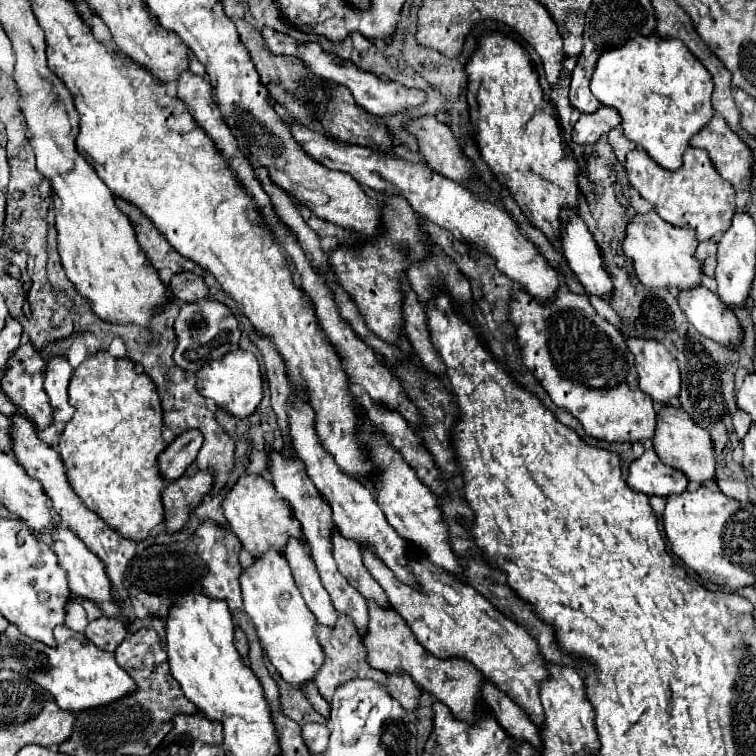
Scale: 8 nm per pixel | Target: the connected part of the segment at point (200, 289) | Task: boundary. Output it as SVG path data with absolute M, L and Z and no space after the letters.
M177 273L177 275L173 275L169 287L171 287L173 295L183 303L205 301L209 297L209 289L207 289L203 277L195 275L195 273Z

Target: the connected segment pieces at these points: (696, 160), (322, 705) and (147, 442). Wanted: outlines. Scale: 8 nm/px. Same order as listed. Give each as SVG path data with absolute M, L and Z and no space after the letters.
M689 147L683 157L683 167L677 171L661 169L643 149L633 149L627 155L625 171L631 187L635 187L643 199L647 199L661 219L671 225L691 227L699 241L713 239L717 233L725 233L735 213L735 189L729 181L723 181L715 171L711 159L703 149Z
M307 683L307 685L303 685L303 693L305 693L305 697L309 699L309 703L323 715L323 717L327 717L329 715L329 703L321 697L321 693L317 691L317 687L313 685L313 683Z
M107 351L87 355L85 361L73 371L69 383L69 405L75 407L71 421L67 421L57 451L65 463L69 483L79 499L97 513L107 525L131 539L147 539L151 527L163 521L161 491L165 481L157 473L157 457L165 449L161 429L163 411L155 383L147 373L137 373L131 359L111 357Z

